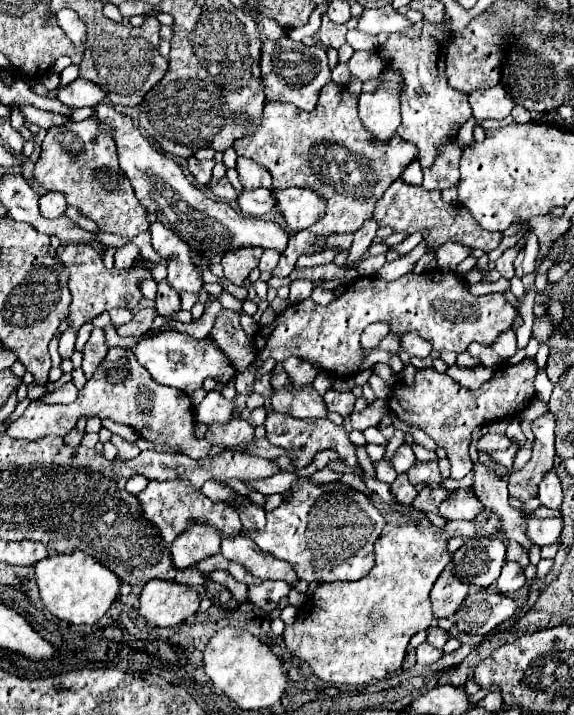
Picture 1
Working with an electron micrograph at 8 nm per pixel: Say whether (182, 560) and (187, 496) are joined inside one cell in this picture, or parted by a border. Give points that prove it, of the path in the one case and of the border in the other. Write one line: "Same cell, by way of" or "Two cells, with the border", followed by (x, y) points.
Two cells, with the border (169, 547), (193, 521), (202, 521), (215, 526), (218, 530), (221, 530), (221, 537), (223, 537)

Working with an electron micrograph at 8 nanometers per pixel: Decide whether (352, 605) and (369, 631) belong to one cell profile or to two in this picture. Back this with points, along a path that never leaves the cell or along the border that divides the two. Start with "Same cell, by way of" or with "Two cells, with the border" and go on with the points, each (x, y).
Same cell, by way of (354, 620)

